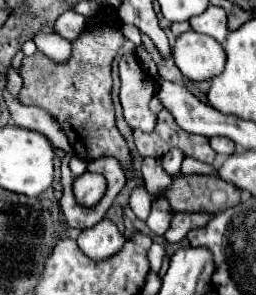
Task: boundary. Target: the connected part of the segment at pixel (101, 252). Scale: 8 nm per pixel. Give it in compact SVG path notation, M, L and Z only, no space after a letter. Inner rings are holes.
M101 219L97 225L83 229L77 237L77 245L91 259L107 259L121 249L125 237L119 233L117 225L109 219Z

